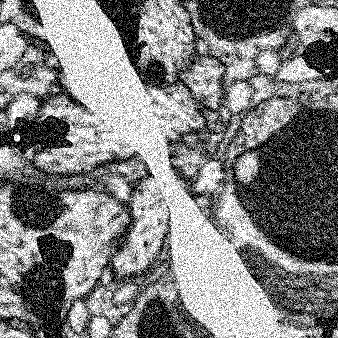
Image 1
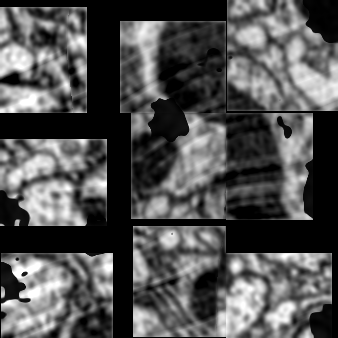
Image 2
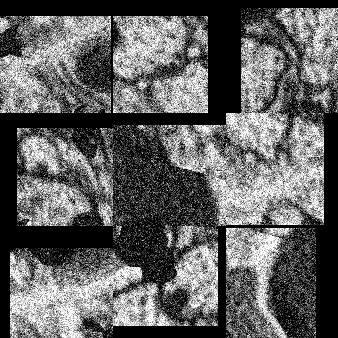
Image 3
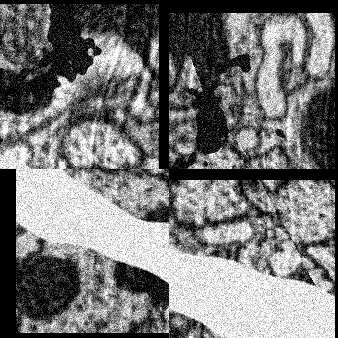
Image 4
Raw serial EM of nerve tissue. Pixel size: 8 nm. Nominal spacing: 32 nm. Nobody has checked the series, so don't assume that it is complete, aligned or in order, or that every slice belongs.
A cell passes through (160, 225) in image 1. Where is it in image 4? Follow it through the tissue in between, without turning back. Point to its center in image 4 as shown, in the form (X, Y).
(87, 146)

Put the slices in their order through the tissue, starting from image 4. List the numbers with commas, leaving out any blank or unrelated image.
4, 3, 2, 1

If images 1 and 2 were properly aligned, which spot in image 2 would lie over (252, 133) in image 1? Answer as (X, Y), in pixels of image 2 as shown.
(234, 71)

